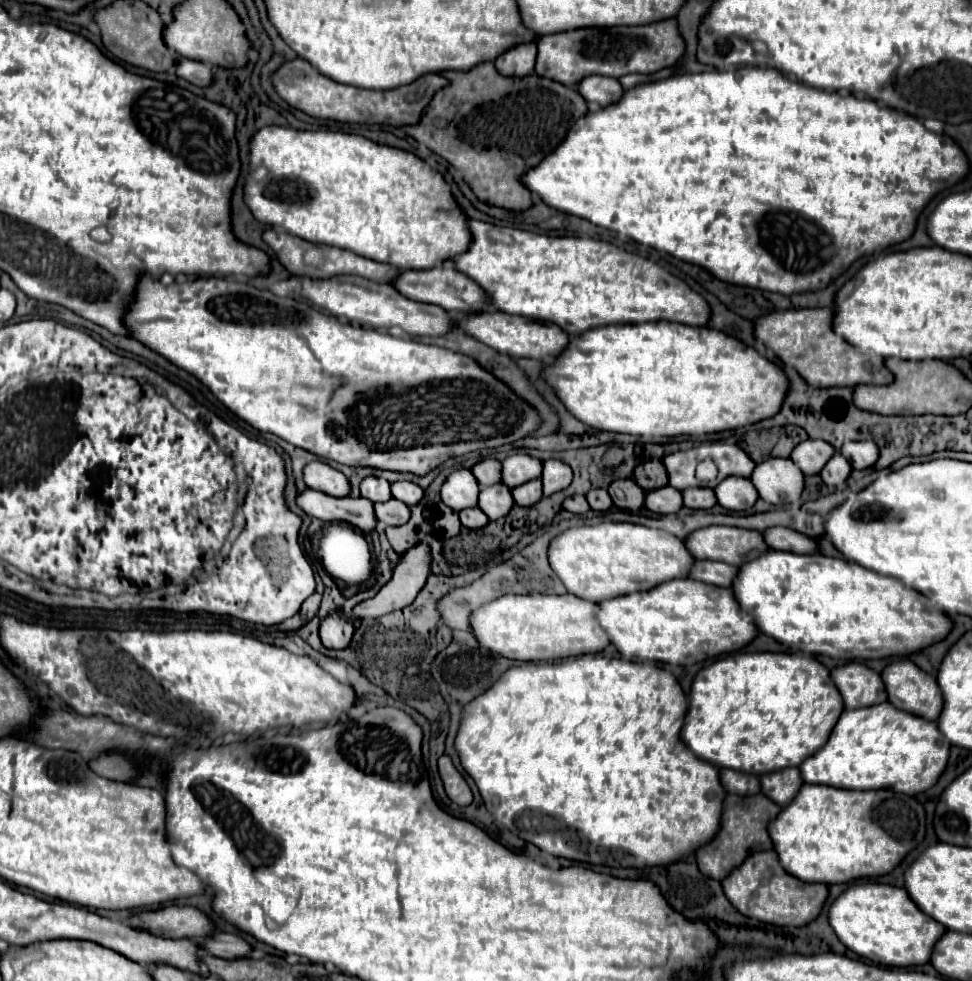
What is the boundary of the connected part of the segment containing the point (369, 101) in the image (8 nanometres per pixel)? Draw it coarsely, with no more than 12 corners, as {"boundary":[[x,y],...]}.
{"boundary":[[306,60],[272,74],[282,100],[314,118],[406,126],[448,82],[392,90],[338,84]]}

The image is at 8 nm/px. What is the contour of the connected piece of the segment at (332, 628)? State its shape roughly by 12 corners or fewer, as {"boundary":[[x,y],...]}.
{"boundary":[[342,608],[320,624],[326,648],[346,648],[354,624]]}

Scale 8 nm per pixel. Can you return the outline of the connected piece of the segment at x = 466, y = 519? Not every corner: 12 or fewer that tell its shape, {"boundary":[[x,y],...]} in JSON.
{"boundary":[[478,506],[460,510],[460,522],[470,530],[488,524]]}

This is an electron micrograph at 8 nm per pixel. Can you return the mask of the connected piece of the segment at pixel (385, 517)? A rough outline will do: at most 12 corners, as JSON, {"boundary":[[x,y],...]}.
{"boundary":[[394,498],[376,502],[376,520],[400,526],[410,518],[408,506]]}

